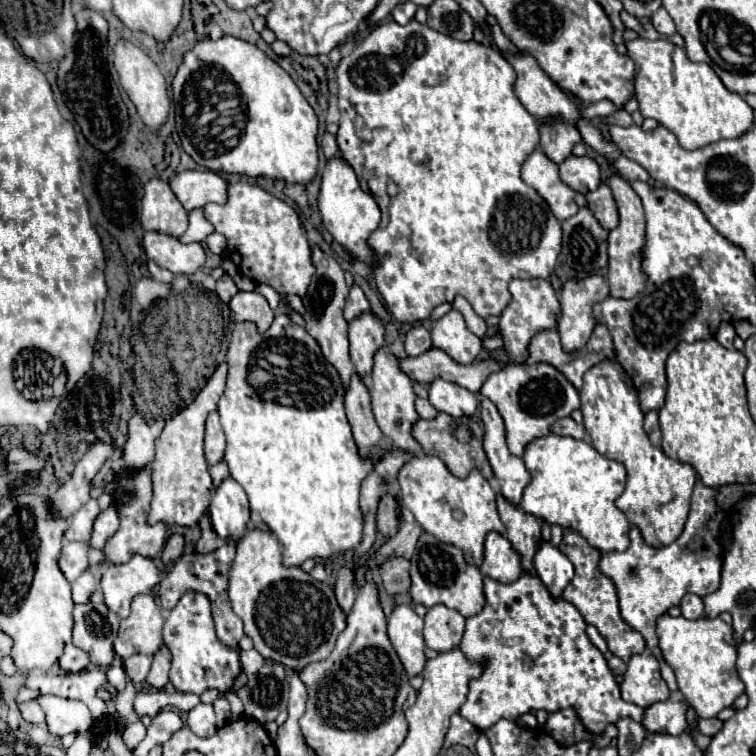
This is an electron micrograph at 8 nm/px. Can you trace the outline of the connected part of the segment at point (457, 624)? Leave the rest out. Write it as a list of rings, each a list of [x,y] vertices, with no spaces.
[[[435,605],[425,615],[423,637],[427,647],[443,653],[459,645],[465,631],[465,617],[445,605]]]

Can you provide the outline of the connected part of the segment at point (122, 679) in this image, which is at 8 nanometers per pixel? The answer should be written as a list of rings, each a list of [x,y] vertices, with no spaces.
[[[113,663],[113,665],[107,669],[107,677],[109,677],[109,683],[111,683],[117,691],[125,691],[127,675],[125,675],[121,663]]]

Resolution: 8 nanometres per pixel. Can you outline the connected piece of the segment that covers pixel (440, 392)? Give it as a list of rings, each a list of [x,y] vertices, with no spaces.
[[[435,379],[429,387],[429,401],[437,411],[449,413],[451,417],[471,417],[477,411],[477,401],[471,391],[457,383]]]

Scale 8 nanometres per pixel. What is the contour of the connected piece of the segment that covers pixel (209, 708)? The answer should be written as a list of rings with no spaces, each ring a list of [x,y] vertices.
[[[199,703],[197,707],[193,707],[193,709],[189,711],[187,725],[189,725],[189,729],[191,729],[195,735],[199,735],[199,737],[211,737],[211,735],[217,731],[213,705]]]

